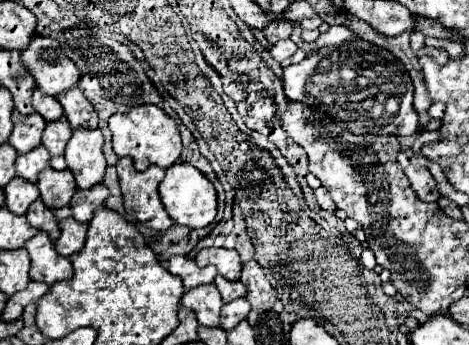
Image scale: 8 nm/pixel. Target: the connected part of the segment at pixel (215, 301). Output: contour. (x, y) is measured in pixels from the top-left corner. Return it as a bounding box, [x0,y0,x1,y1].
[180,283,224,327]

